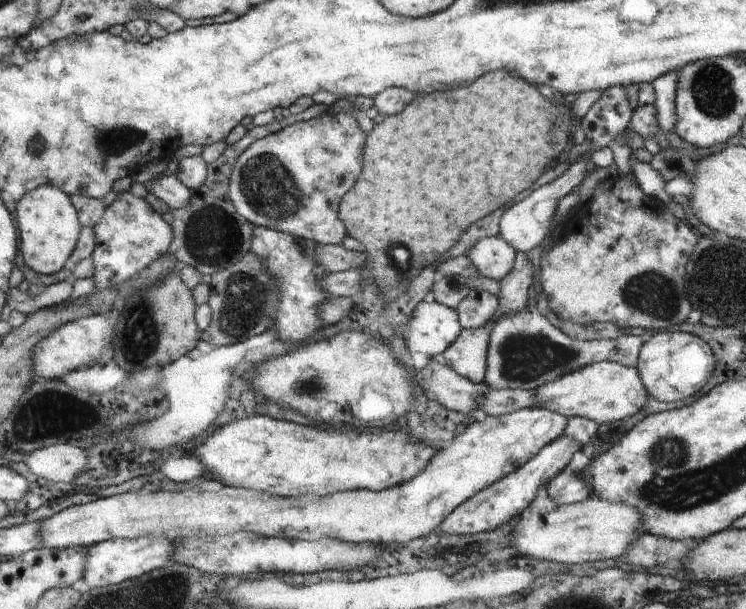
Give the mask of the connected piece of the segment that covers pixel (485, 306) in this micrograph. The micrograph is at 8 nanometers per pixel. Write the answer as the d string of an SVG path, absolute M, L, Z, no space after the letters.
M470 289L468 296L455 308L463 329L482 329L495 316L499 308L496 291Z

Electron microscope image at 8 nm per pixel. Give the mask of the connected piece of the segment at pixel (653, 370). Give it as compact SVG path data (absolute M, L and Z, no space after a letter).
M664 331L655 332L641 346L636 368L648 395L662 402L680 402L696 394L710 380L714 366L716 359L706 341L682 331Z

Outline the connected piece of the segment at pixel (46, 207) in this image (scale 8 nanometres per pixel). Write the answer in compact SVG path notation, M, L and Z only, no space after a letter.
M52 185L39 186L17 202L14 212L16 222L19 222L20 250L26 265L43 275L58 273L64 266L69 266L82 226L78 222L78 212L65 191Z

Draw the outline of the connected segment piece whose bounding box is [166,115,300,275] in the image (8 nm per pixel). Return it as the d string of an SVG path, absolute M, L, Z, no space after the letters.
M290 115L287 118L279 118L267 125L250 128L235 145L227 146L215 162L207 164L205 183L200 186L200 188L191 191L191 200L188 201L186 206L183 206L181 209L172 210L173 218L170 218L170 214L168 214L168 218L166 218L166 220L170 220L173 232L173 239L167 252L175 256L180 266L188 264L188 266L196 268L198 272L213 275L218 271L224 270L227 266L236 264L248 250L251 250L254 226L237 213L237 210L230 200L228 194L230 174L233 171L237 158L246 150L247 146L250 146L250 144L260 137L268 136L269 134L278 132L278 130L282 130L285 126L296 123L296 120L300 120L300 118Z

